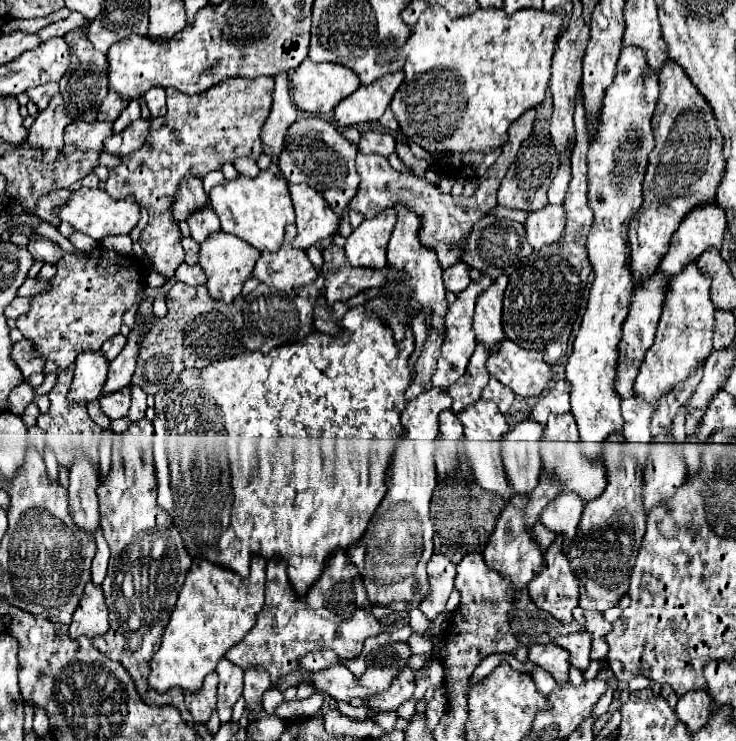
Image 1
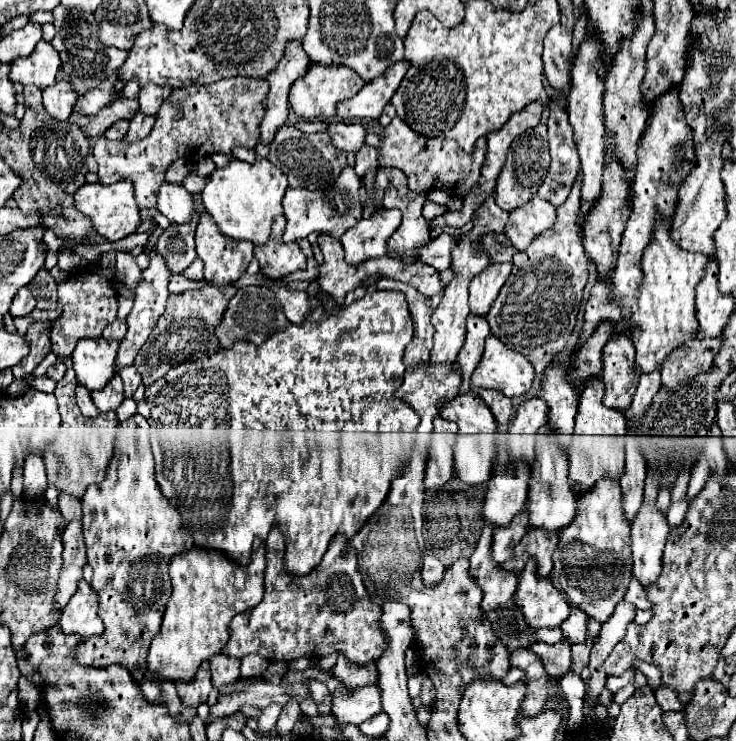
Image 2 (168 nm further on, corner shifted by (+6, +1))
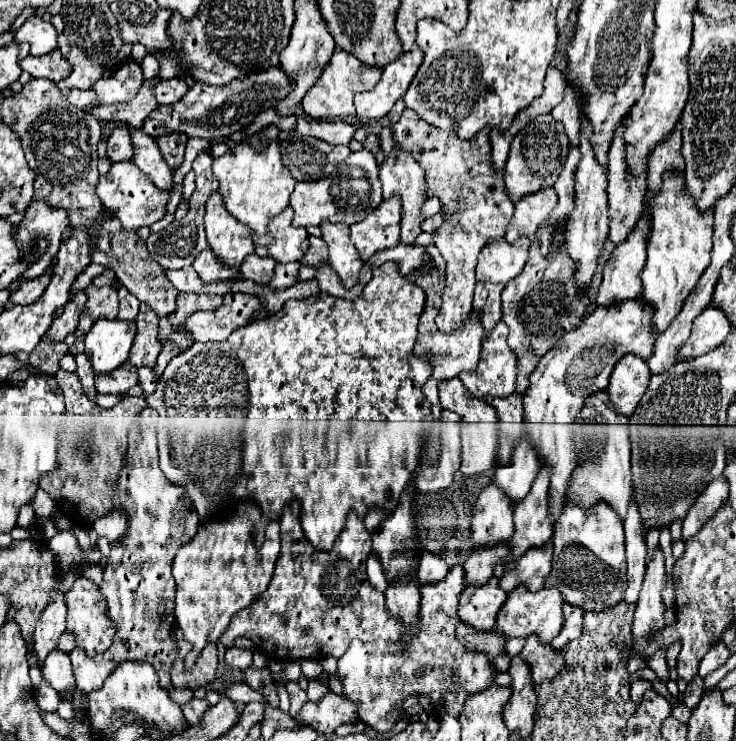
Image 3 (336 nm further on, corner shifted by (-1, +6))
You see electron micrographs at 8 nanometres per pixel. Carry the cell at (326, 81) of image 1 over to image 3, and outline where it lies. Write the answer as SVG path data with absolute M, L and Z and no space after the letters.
M336 50L332 54L330 62L326 64L326 70L322 70L322 76L318 78L318 82L302 98L304 114L308 114L314 120L334 120L334 118L354 116L356 114L356 110L354 110L354 96L358 92L372 90L374 84L380 80L380 72L382 72L382 68L374 68L374 66L362 64L356 58L356 54Z

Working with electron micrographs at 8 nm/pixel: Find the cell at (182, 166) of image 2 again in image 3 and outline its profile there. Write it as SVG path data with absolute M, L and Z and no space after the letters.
M166 134L166 136L156 138L156 142L158 142L158 148L162 150L164 162L172 170L176 170L184 160L184 148L186 148L188 138L184 134Z

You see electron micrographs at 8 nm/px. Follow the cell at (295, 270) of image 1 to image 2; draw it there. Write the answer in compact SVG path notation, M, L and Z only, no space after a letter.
M285 217L273 221L271 239L265 245L255 245L255 259L261 265L263 275L273 279L283 279L299 269L307 267L307 257L301 253L297 243L283 243Z

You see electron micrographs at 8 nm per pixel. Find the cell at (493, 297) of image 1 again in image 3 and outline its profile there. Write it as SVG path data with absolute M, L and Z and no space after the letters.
M500 238L498 242L486 244L482 248L482 254L478 256L476 280L508 284L522 272L528 260L530 246L532 246L530 238L518 238L518 242L512 244Z

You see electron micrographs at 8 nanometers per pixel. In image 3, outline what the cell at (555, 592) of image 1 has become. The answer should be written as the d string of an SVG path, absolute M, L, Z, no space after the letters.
M520 586L508 594L508 600L504 602L504 606L496 616L494 630L504 638L528 638L534 634L542 644L548 644L562 628L562 604L564 598L556 588L528 592L524 586Z

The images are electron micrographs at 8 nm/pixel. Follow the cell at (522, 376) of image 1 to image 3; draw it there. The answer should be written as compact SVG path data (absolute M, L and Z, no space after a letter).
M498 322L494 330L482 342L480 362L474 372L462 372L458 378L466 390L476 396L498 396L506 398L516 388L516 358L506 344L508 326Z

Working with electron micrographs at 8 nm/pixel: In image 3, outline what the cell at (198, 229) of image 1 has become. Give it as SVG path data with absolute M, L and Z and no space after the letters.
M130 128L130 138L132 138L132 146L134 146L134 158L132 162L146 172L146 176L162 190L170 190L174 186L172 176L174 172L166 166L166 162L162 160L162 154L156 146L156 140L150 138L146 132Z

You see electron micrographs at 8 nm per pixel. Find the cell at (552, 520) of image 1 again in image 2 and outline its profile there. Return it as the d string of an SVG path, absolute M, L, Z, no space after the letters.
M531 527L531 529L527 529L527 535L521 539L521 545L517 547L517 555L529 553L537 561L537 573L545 577L553 569L551 555L557 549L557 543L559 543L559 531L549 535L543 529Z

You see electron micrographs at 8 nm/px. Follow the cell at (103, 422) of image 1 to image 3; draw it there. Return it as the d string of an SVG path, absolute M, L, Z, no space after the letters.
M84 352L74 354L74 360L76 360L76 364L78 364L76 374L80 376L82 388L84 388L84 392L88 394L88 398L90 398L90 400L94 400L96 388L94 388L94 370L92 370L92 366L90 366L90 360L86 358L86 354L84 354Z

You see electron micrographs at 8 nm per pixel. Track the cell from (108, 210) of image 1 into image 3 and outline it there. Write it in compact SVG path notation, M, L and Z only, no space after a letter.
M132 162L112 164L108 174L100 176L96 192L98 192L104 208L112 210L126 230L138 230L142 226L150 226L158 220L162 220L166 214L166 204L170 200L170 192L158 190L158 186L154 186L146 178L146 174L142 174L142 170L138 170Z

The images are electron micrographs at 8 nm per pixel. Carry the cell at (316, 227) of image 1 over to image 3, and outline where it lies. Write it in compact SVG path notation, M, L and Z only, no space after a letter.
M368 148L354 152L338 166L336 174L320 178L318 182L298 182L290 198L294 208L294 226L318 226L322 220L356 224L366 218L382 202L382 184L378 178L378 164Z

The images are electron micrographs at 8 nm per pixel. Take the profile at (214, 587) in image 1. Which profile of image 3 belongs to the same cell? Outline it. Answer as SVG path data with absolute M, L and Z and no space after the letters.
M254 502L236 503L232 509L232 513L224 518L204 522L198 534L182 546L174 558L174 616L178 620L178 628L184 632L184 638L194 646L186 656L186 668L194 666L198 654L208 642L216 642L220 638L238 610L250 606L250 602L254 602L258 594L268 588L280 554L276 540L274 550L272 546L270 550L260 550L254 544L254 526L260 520L260 510Z

